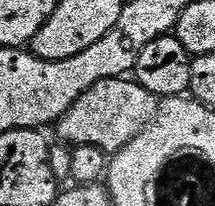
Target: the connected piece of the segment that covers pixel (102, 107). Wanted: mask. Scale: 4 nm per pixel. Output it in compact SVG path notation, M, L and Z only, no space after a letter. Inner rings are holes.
M115 77L102 79L102 83L94 83L66 115L62 115L54 126L61 142L69 146L89 145L98 147L106 155L115 155L119 149L126 147L144 130L152 120L154 98L151 93L138 84L135 79Z

